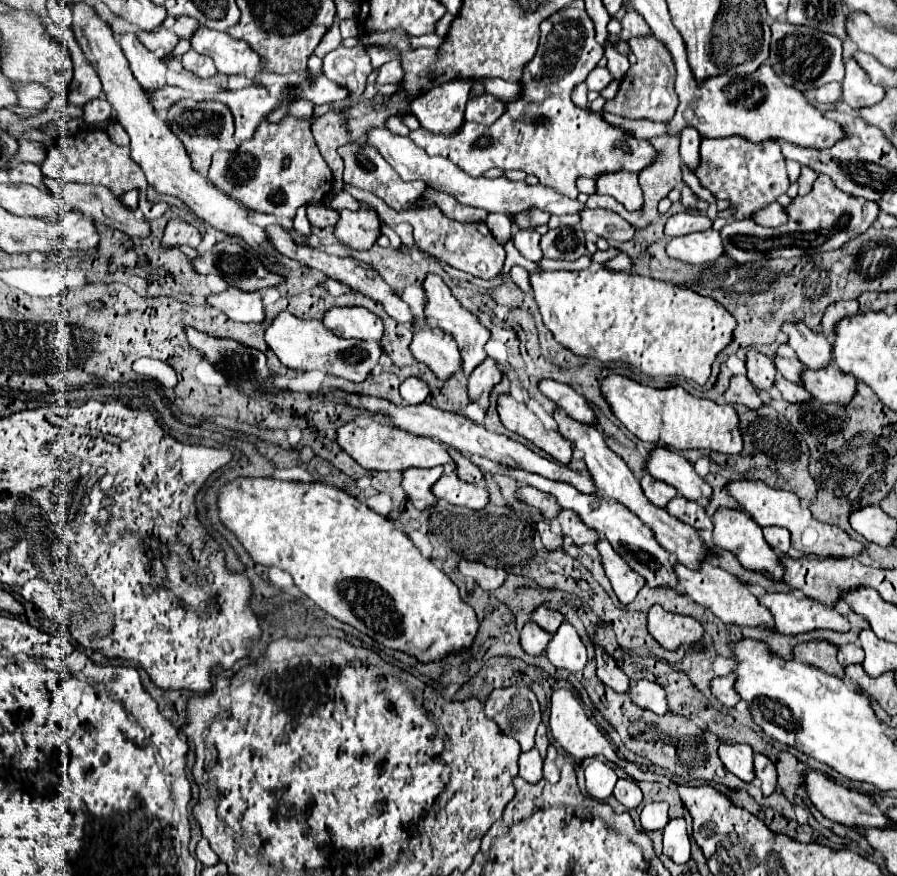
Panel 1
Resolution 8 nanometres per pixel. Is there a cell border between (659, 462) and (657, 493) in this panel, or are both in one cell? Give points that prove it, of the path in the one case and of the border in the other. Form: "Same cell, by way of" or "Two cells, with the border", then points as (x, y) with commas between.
Two cells, with the border (645, 473), (650, 474), (653, 478), (656, 478), (661, 482), (666, 482), (669, 486), (672, 486), (673, 488), (676, 488), (678, 495)

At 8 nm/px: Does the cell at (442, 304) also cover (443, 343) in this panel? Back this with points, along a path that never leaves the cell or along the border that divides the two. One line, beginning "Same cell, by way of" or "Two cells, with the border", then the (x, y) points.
Two cells, with the border (425, 317), (428, 319), (428, 323), (432, 324), (435, 328), (439, 328), (445, 334), (450, 334), (455, 339), (455, 342), (458, 344), (462, 364)

